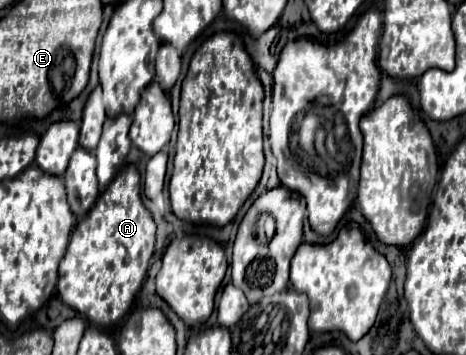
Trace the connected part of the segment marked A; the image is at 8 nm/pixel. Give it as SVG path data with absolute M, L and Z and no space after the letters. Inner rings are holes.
M125 165L71 233L67 253L59 265L57 289L63 303L73 307L77 313L85 315L91 323L99 327L115 323L117 319L125 317L127 311L131 309L133 299L147 277L149 259L153 251L155 251L155 221L141 201L141 177L135 165Z

